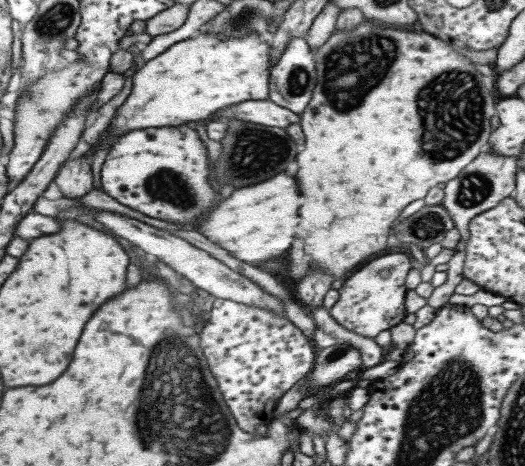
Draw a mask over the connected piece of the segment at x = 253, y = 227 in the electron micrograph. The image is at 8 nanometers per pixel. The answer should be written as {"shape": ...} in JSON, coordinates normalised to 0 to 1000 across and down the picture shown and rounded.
{"shape":[[[528,371],[490,397],[451,406],[436,418],[436,427],[421,431],[398,453],[394,468],[371,479],[377,498],[417,534],[429,534],[453,558],[480,571],[495,573],[516,552],[539,545],[558,517],[558,491],[566,474],[558,470],[566,457],[570,427],[562,380],[547,371]]]}

